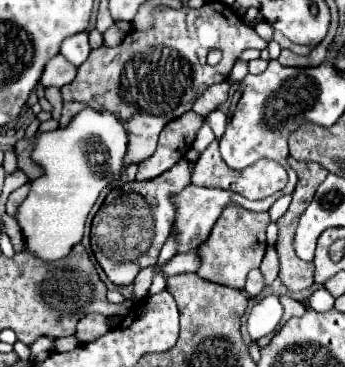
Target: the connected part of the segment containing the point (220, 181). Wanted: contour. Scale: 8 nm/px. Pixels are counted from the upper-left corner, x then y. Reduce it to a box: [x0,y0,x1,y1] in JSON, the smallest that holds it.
[192,140,288,200]

